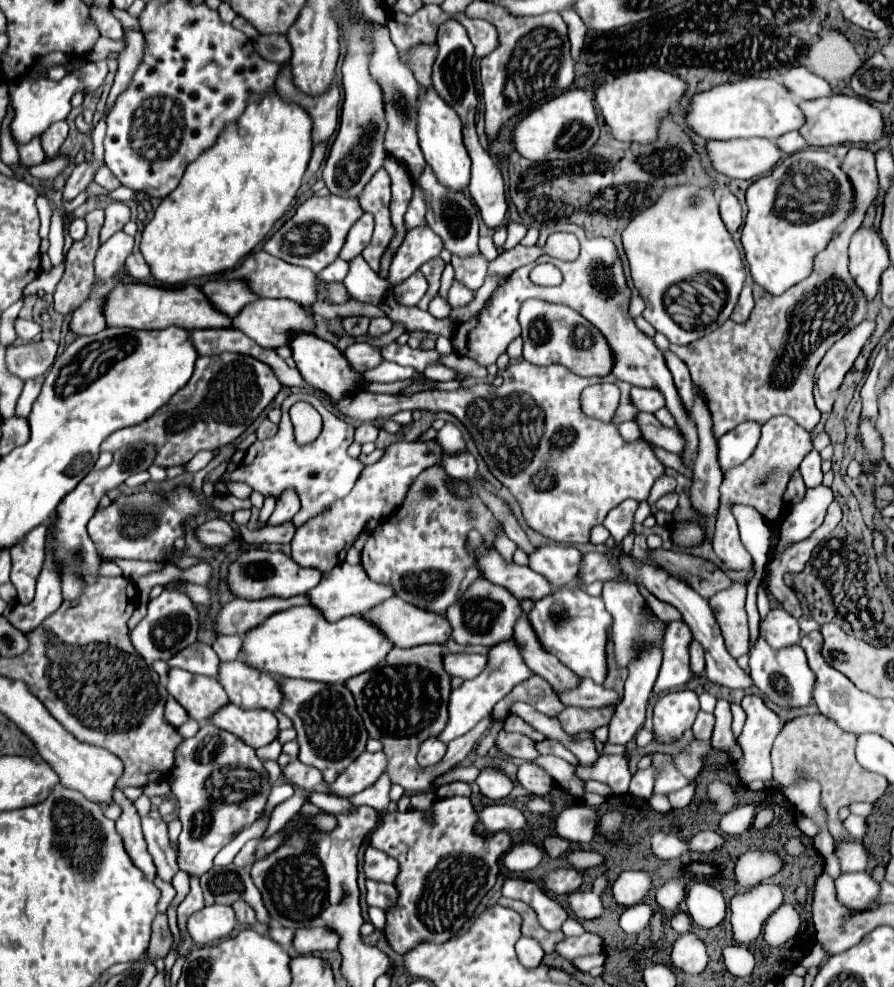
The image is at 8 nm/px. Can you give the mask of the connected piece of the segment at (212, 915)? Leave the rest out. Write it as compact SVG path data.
M204 906L188 918L188 932L196 944L208 944L230 936L236 928L236 912L232 906Z

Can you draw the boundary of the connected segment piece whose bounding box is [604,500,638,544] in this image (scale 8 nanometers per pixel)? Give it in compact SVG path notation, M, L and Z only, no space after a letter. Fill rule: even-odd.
M624 500L616 508L612 508L608 512L608 516L604 518L604 526L610 530L610 534L616 540L616 544L620 544L622 538L630 532L630 528L632 528L632 516L634 516L636 508L638 508L636 500Z

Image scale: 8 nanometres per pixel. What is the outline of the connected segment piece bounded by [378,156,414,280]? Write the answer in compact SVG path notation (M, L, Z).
M388 156L384 160L384 168L386 168L386 172L392 178L390 220L392 220L392 228L396 230L396 236L392 238L392 244L388 246L388 252L384 252L384 256L382 256L382 262L380 262L382 266L380 266L378 276L388 280L388 272L390 272L392 258L394 258L394 254L396 254L396 250L402 244L404 234L406 234L406 228L404 228L404 212L408 208L408 200L412 200L412 192L414 190L412 190L412 178L408 176L406 168L398 160L392 160L392 156Z

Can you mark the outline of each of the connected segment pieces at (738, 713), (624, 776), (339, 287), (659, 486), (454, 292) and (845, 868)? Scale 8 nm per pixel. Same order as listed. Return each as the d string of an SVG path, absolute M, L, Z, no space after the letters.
M731 704L731 712L733 715L732 730L734 730L734 736L738 736L742 732L746 714L739 704Z
M604 754L598 758L598 762L592 768L578 766L576 774L582 780L598 780L608 784L614 794L626 794L632 778L628 760L624 756L604 756Z
M332 282L330 286L328 286L328 296L326 296L326 300L328 302L334 302L334 304L344 304L344 302L348 302L350 296L341 282Z
M660 476L656 482L654 482L654 486L652 486L652 490L650 490L650 496L648 496L648 504L654 504L660 496L664 496L664 494L668 494L668 492L674 492L674 488L676 488L676 480L672 478L672 476Z
M454 280L448 290L448 300L452 306L466 306L474 300L474 292L470 288L464 288L464 284L456 284Z
M838 840L834 854L840 860L842 872L868 872L870 854L868 850L856 840Z

